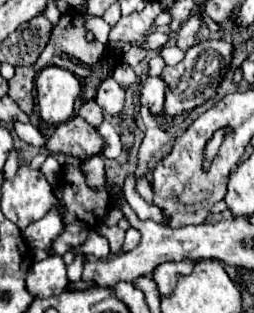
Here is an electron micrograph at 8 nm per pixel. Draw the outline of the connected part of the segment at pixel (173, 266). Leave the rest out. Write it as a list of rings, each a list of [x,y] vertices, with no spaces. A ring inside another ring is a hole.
[[[186,257],[186,261],[166,261],[162,265],[158,265],[158,269],[154,269],[152,279],[158,283],[160,295],[170,295],[176,287],[178,277],[182,275],[190,275],[194,269],[194,261],[190,261]]]

